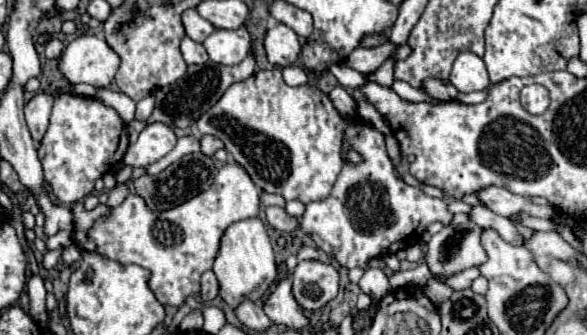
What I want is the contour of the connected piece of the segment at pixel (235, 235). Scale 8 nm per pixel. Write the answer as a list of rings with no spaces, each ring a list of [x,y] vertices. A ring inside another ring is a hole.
[[[258,216],[238,220],[224,230],[212,270],[220,282],[220,296],[230,306],[238,306],[244,298],[248,300],[262,298],[262,294],[276,280],[276,262],[274,262],[274,250],[270,238],[266,234],[266,226]]]

